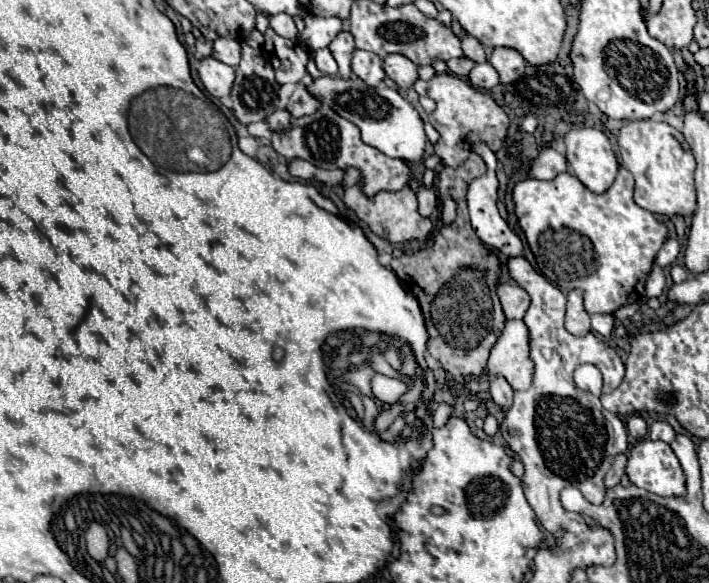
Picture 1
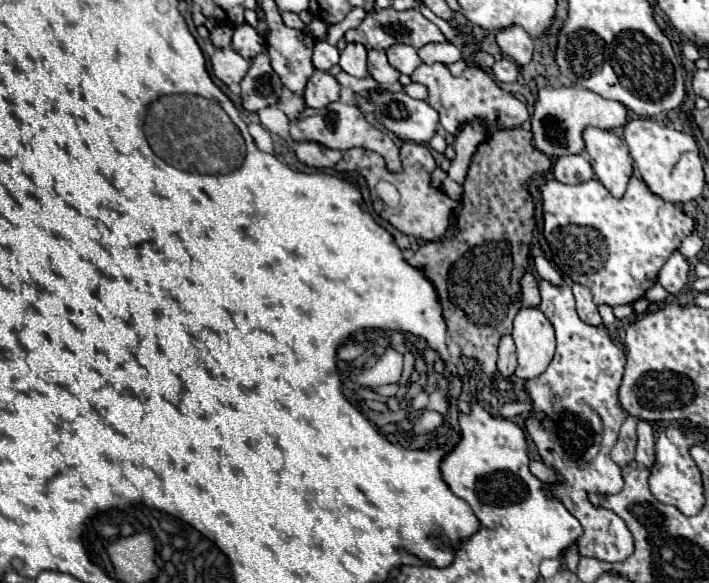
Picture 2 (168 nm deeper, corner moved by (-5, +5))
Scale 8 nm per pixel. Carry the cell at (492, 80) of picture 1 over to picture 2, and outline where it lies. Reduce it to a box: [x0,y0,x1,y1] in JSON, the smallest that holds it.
[492,59,518,83]

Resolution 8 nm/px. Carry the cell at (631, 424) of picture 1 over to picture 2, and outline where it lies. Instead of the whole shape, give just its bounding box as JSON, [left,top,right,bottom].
[636,421,654,467]

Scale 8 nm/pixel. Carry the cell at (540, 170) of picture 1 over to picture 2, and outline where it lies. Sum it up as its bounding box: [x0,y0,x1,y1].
[552,155,594,183]

